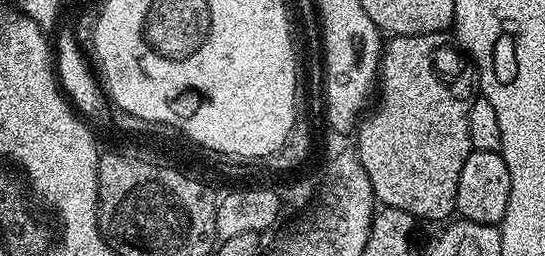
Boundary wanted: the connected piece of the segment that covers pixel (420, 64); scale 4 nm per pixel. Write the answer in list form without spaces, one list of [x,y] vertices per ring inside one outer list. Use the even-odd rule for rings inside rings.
[[[439,33],[436,35],[395,35],[385,44],[382,53],[382,66],[380,68],[380,94],[377,96],[378,108],[371,110],[359,122],[356,128],[358,135],[358,148],[356,154],[360,165],[364,165],[364,173],[368,173],[368,181],[372,181],[374,198],[381,206],[392,209],[404,209],[404,213],[413,215],[415,220],[422,219],[446,219],[449,220],[455,214],[456,189],[460,185],[460,169],[464,169],[464,161],[468,161],[470,152],[470,138],[468,137],[468,113],[470,106],[476,98],[476,68],[469,58],[456,46],[449,34]]]

